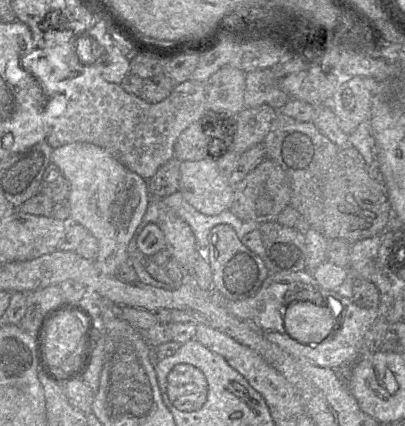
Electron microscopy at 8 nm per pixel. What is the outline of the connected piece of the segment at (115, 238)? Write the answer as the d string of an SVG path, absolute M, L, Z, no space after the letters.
M72 142L54 148L51 162L59 168L70 184L67 198L71 209L70 221L80 224L96 238L99 251L94 263L102 273L115 276L119 268L129 262L129 243L151 200L148 181L129 170L105 148L87 142Z

